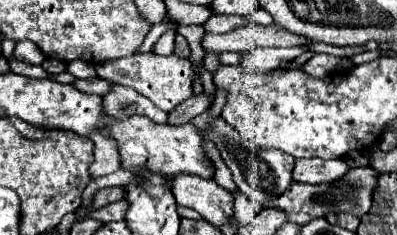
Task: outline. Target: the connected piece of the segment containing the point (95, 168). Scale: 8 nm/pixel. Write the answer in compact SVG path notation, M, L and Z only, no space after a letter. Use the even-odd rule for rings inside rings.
M92 134L90 136L96 144L94 148L94 162L90 166L92 178L116 172L120 168L120 158L116 154L116 142L106 134Z

